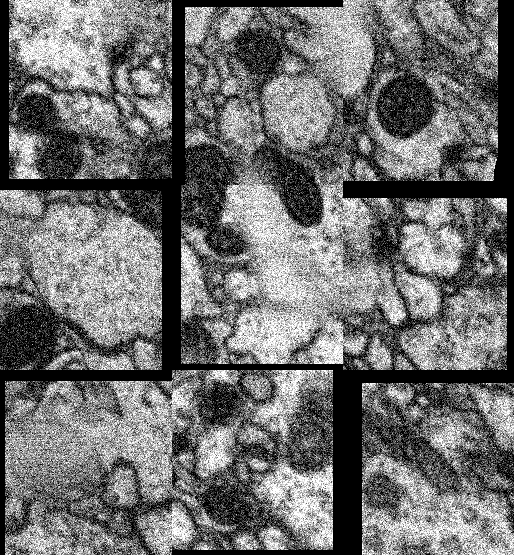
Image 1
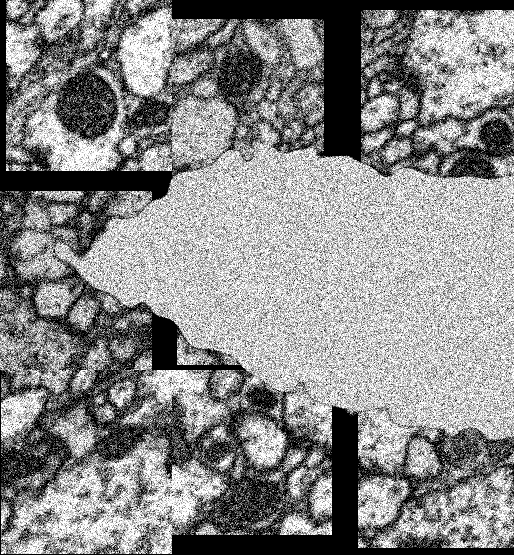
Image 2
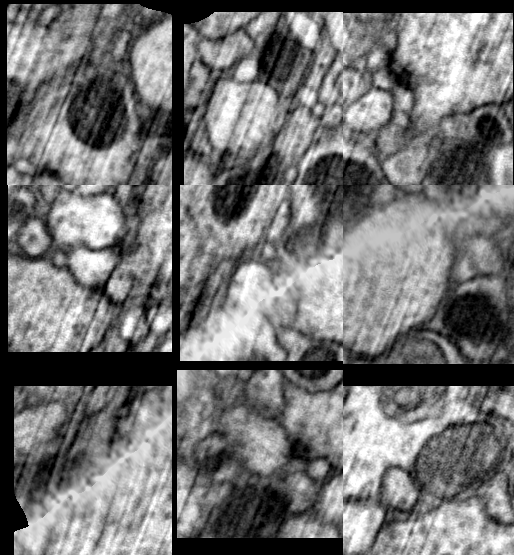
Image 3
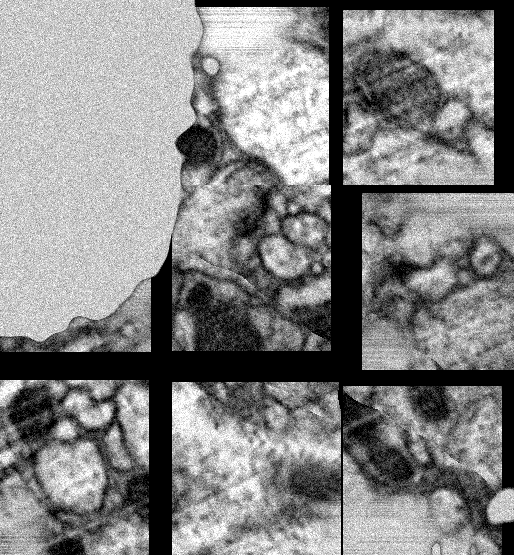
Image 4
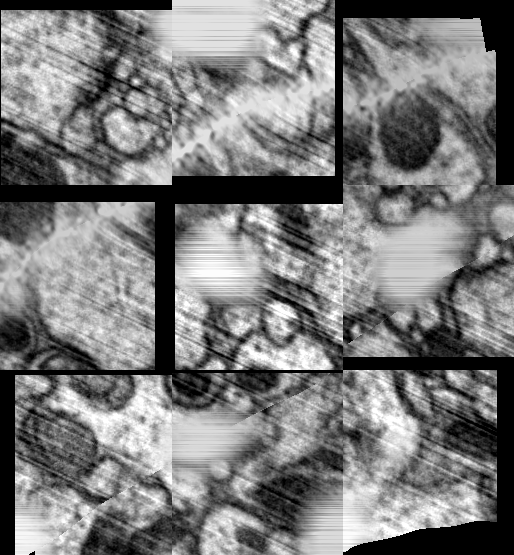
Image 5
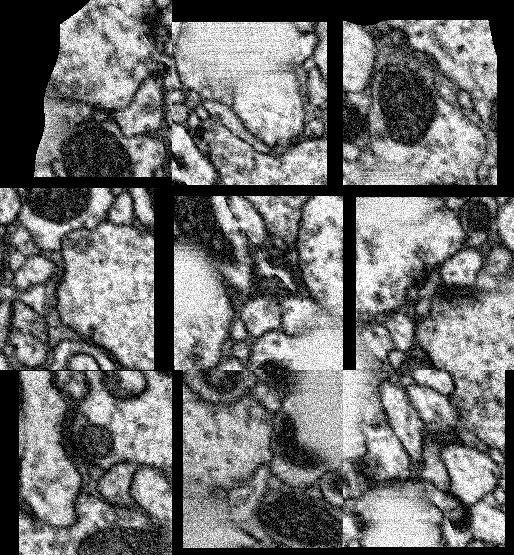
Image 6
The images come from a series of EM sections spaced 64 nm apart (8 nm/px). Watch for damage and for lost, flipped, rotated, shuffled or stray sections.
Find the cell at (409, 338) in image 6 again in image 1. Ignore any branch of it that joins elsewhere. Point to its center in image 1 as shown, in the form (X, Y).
(380, 359)

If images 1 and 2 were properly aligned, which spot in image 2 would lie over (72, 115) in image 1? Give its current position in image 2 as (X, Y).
(458, 144)

